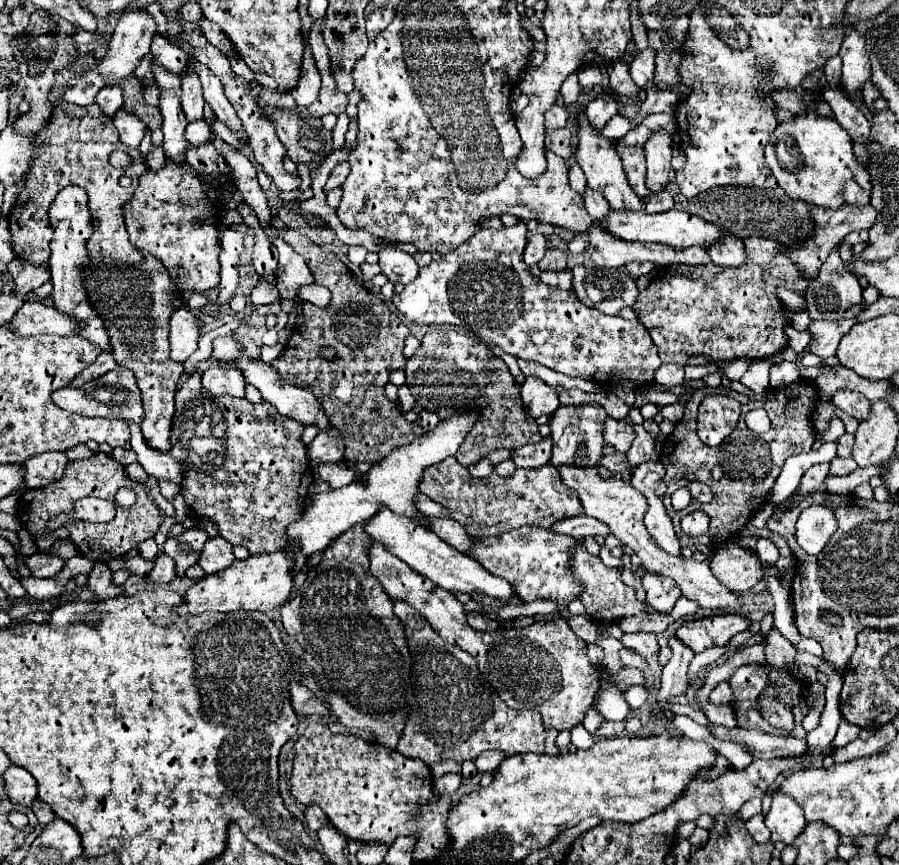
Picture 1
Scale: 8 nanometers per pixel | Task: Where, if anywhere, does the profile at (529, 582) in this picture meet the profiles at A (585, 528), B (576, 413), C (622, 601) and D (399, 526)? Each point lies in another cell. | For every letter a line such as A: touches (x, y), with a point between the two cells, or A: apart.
A: touches (565, 534)
B: apart
C: touches (571, 571)
D: touches (498, 576)

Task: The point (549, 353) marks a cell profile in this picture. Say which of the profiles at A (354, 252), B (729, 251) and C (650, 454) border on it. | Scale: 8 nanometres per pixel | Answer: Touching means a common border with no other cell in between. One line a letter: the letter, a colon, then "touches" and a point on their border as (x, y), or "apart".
A: apart
B: apart
C: apart

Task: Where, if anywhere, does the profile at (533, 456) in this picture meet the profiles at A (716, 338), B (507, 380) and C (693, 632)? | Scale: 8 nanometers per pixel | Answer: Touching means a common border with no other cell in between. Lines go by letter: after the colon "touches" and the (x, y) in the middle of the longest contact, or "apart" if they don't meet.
A: apart
B: touches (527, 443)
C: apart

